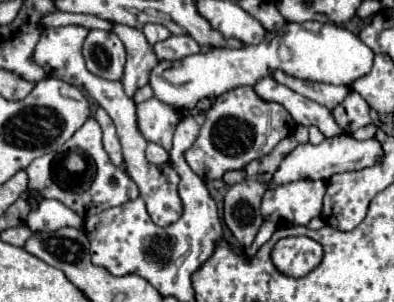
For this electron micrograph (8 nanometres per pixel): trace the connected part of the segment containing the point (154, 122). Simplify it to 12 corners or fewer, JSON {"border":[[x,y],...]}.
{"border":[[156,98],[136,104],[138,130],[148,142],[172,148],[178,112]]}

